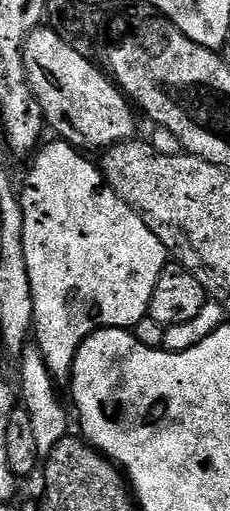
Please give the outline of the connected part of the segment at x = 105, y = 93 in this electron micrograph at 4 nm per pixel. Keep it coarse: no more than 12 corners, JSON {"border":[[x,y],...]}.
{"border":[[42,24],[23,47],[50,131],[82,151],[134,137],[112,77]]}

